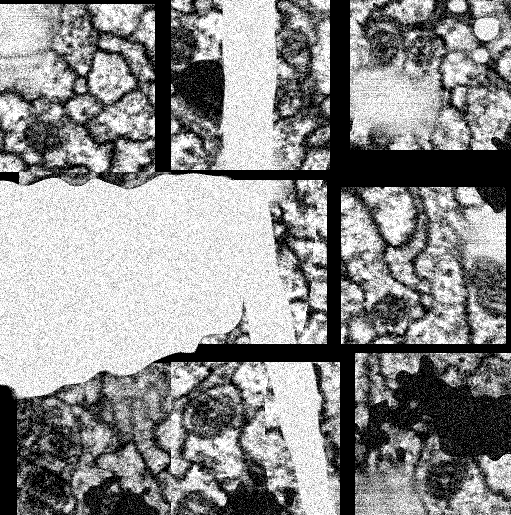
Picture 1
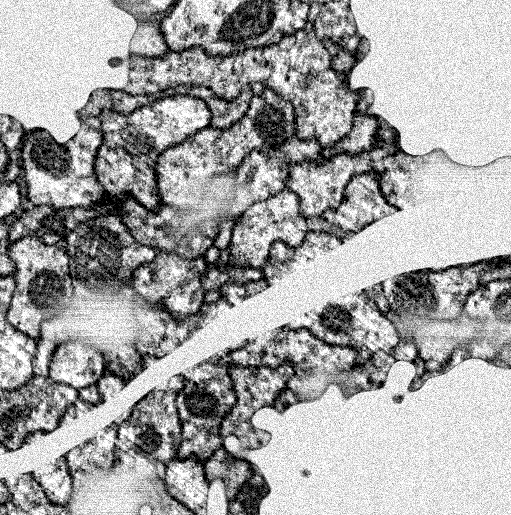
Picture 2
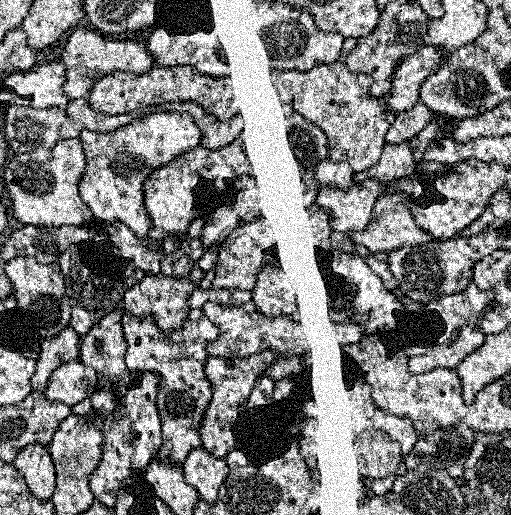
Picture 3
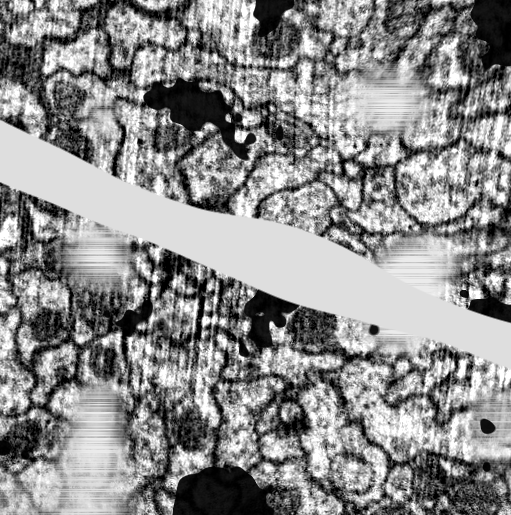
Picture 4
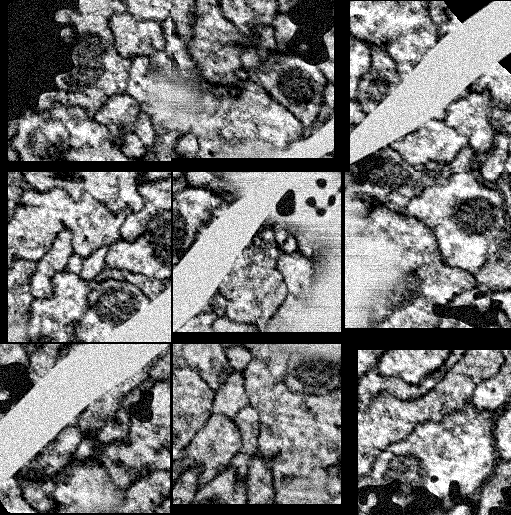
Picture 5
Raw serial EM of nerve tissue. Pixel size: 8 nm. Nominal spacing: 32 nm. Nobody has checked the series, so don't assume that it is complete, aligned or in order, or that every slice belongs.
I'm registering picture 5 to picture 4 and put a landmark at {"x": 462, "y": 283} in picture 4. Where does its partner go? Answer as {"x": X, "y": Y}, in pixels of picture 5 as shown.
{"x": 66, "y": 324}

